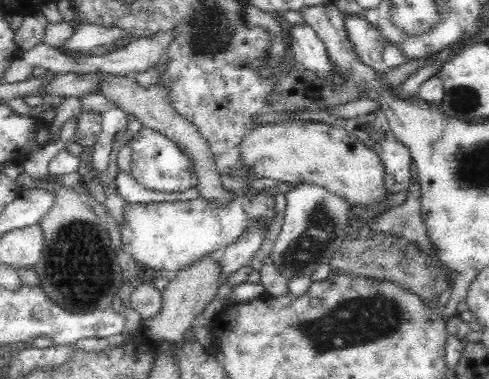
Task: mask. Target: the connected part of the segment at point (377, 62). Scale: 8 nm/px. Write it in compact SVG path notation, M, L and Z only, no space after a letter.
M346 15L343 23L358 58L380 74L411 61L398 46L388 42L366 18Z

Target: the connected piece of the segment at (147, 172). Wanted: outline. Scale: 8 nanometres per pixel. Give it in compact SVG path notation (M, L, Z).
M143 126L130 142L132 164L130 164L129 174L147 191L181 194L197 186L198 178L190 157L186 156L184 151L180 150L175 142L172 142L172 139L161 132Z

